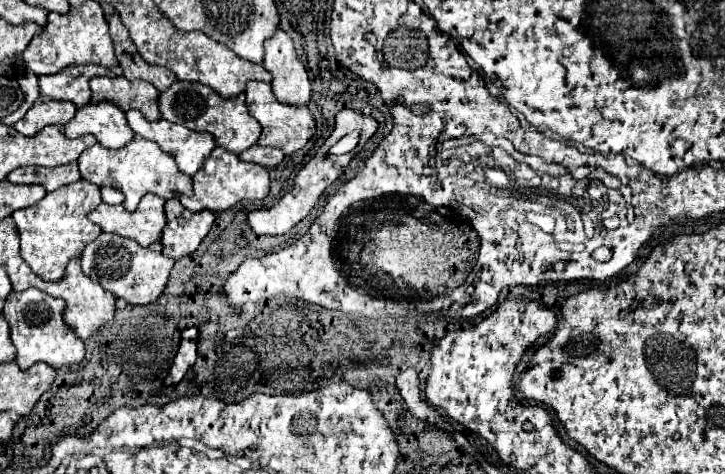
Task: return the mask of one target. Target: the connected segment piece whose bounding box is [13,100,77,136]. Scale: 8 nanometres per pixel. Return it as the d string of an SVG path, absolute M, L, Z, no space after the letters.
M57 100L35 102L13 128L25 136L33 136L43 126L69 122L75 116L75 110L77 110L77 106L73 102L57 102Z

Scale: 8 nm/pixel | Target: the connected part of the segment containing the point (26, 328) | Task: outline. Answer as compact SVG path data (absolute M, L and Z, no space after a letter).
M29 288L23 292L11 292L5 300L3 316L9 322L11 328L11 340L17 350L15 364L21 370L27 370L35 362L45 362L51 368L61 368L61 366L73 366L79 364L85 356L85 342L77 338L75 330L71 330L63 322L63 310L65 302L53 296L47 296L41 290Z

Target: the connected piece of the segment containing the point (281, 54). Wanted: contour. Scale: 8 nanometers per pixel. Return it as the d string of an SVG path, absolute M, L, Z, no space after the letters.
M277 30L265 42L265 70L273 76L271 88L283 104L307 104L311 98L311 84L305 66L299 62L293 40L285 30Z

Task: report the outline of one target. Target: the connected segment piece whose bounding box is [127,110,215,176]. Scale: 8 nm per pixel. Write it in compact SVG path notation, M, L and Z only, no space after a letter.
M139 110L127 112L127 124L137 136L155 142L161 150L175 156L179 170L189 176L193 176L203 166L203 162L215 148L215 140L211 134L191 132L189 128L171 124L167 120L149 122Z

